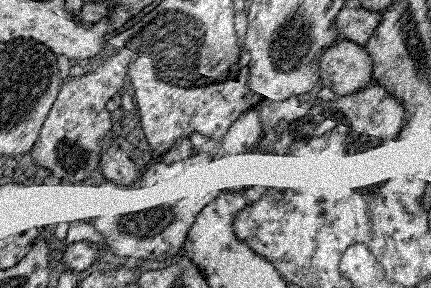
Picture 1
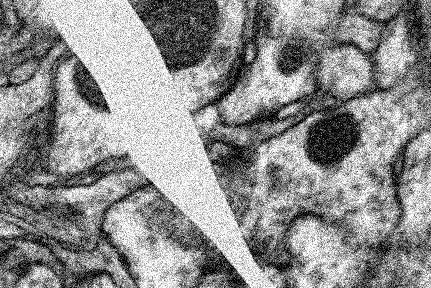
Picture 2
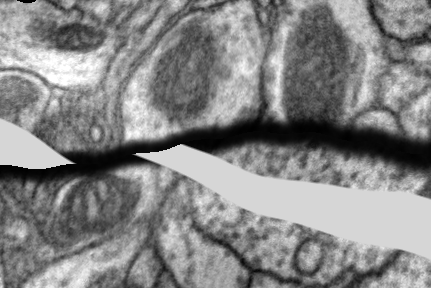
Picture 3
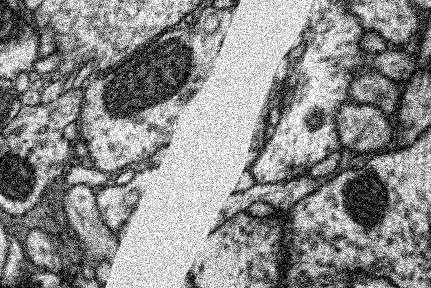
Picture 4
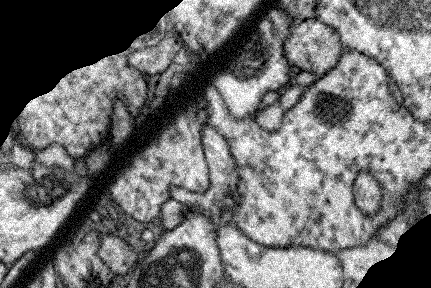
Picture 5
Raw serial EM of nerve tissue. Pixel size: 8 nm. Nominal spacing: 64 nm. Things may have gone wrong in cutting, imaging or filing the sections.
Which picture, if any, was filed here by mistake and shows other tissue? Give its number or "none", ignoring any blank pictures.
none

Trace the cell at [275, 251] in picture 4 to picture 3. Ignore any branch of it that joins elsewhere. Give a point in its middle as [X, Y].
[210, 272]

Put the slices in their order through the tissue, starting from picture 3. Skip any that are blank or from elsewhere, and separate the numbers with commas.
3, 5, 1, 2, 4

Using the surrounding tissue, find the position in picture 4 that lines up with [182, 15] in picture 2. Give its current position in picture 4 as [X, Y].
[154, 64]

